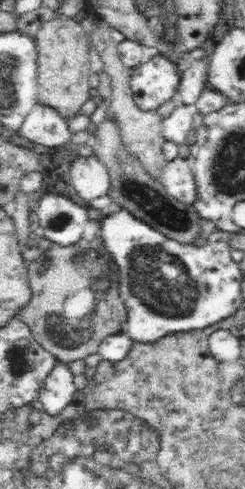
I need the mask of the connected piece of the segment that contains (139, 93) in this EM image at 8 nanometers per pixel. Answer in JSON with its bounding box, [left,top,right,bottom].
[129,53,180,110]

